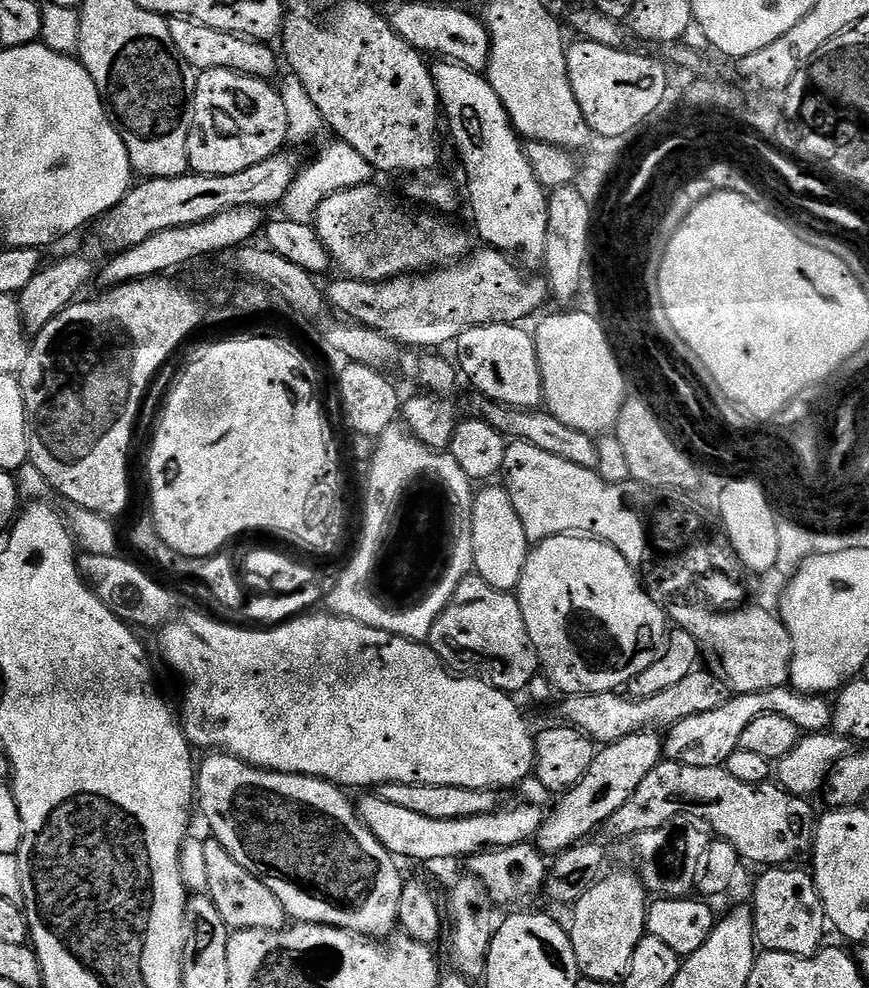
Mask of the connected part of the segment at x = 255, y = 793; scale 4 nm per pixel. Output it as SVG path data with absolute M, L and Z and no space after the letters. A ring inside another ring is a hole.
M212 750L205 756L208 757L198 764L196 787L198 808L200 804L200 812L212 831L209 833L226 846L226 854L238 866L246 866L282 902L293 921L345 928L369 938L388 938L397 931L398 901L402 898L405 877L400 876L397 857L391 856L360 821L345 789L313 776L254 768L229 752Z

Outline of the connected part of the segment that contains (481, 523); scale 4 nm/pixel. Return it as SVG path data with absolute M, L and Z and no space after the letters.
M484 486L475 493L473 502L473 566L475 575L482 577L500 592L512 592L520 584L522 570L530 551L526 530L522 530L522 518L514 510L503 486Z

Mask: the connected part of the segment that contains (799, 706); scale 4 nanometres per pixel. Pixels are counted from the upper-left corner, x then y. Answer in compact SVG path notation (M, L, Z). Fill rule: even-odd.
M791 686L762 693L733 695L725 704L718 706L718 710L694 714L671 725L667 729L668 740L666 736L663 741L664 756L684 766L718 768L727 765L730 754L734 754L740 746L742 730L746 730L750 722L762 718L762 714L778 714L782 718L790 718L790 722L794 722L794 726L798 726L804 734L823 732L831 725L833 707L829 701L827 703L824 700L827 699L823 695L805 694Z

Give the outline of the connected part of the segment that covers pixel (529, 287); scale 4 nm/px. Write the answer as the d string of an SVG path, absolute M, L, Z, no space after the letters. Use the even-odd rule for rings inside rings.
M480 246L471 254L423 274L396 276L393 280L353 280L339 278L326 288L326 300L337 308L341 317L357 324L365 324L382 335L395 340L397 345L408 348L440 350L443 344L451 345L463 332L477 324L520 324L532 316L544 303L549 303L550 293L543 279L531 280L509 257L496 248Z

